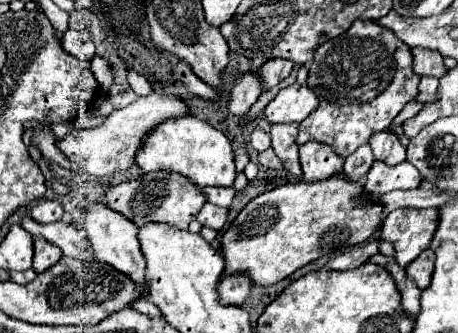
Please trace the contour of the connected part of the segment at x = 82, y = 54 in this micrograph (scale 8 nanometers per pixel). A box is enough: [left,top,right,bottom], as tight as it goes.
[62,30,96,60]

